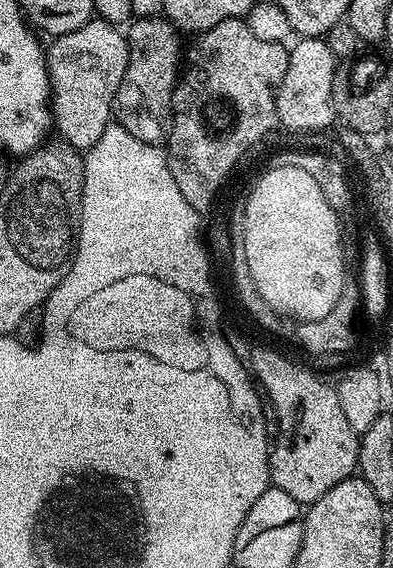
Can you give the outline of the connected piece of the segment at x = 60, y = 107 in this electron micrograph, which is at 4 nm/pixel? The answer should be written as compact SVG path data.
M95 17L90 23L81 25L73 33L65 33L54 40L52 47L46 48L47 72L51 78L51 117L53 127L60 131L62 142L71 144L76 149L92 147L105 133L112 122L111 106L115 100L117 89L125 77L127 68L127 37L116 24L106 23L104 19Z

